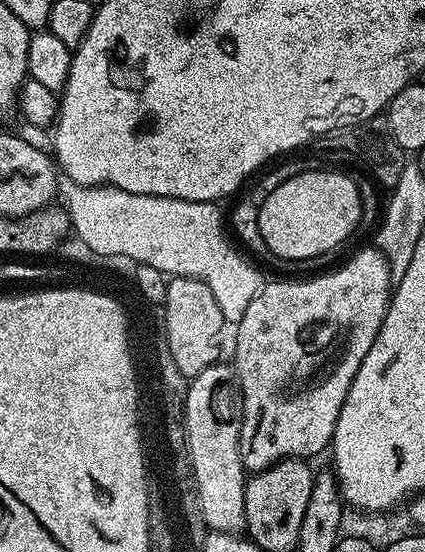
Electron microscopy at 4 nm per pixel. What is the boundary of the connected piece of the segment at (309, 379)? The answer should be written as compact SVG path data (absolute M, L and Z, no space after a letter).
M378 247L363 248L356 256L351 256L336 272L327 272L324 276L315 276L312 280L307 278L279 278L272 284L264 283L259 292L249 302L245 314L241 319L235 332L235 360L233 367L236 376L239 377L239 385L243 391L243 425L241 426L241 462L248 473L254 474L265 470L270 464L276 464L278 460L288 458L312 458L318 452L328 451L333 430L337 426L337 414L341 414L341 406L345 402L345 394L349 394L349 386L365 358L369 354L369 346L373 346L373 338L377 338L377 330L381 330L381 322L387 313L387 307L391 301L393 281L391 278L391 267L389 262L379 251Z

